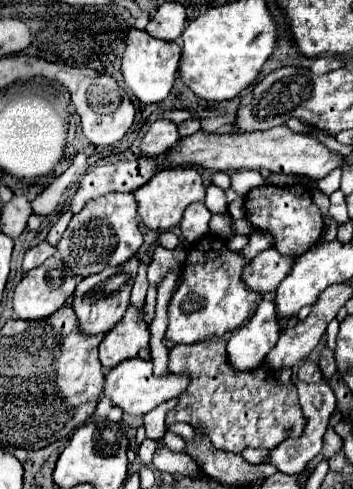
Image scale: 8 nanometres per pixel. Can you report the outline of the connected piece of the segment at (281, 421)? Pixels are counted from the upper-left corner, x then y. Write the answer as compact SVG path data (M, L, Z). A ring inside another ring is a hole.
M227 339L199 341L191 345L175 345L169 353L169 371L189 373L191 383L179 395L175 409L167 411L165 423L185 421L193 427L203 427L215 447L231 453L241 453L245 447L275 449L287 437L299 437L305 427L305 417L297 401L297 389L289 381L281 385L271 369L251 369L237 373L227 365Z

